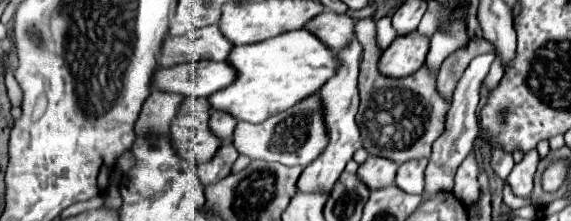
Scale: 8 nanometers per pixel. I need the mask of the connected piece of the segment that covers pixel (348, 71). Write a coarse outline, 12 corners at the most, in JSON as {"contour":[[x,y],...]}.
{"contour":[[362,45],[338,51],[342,67],[320,89],[330,143],[302,171],[300,191],[330,193],[362,147]]}

